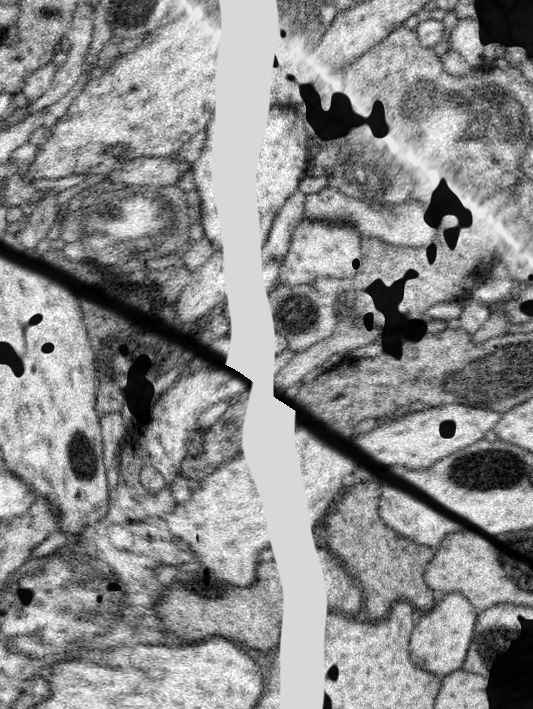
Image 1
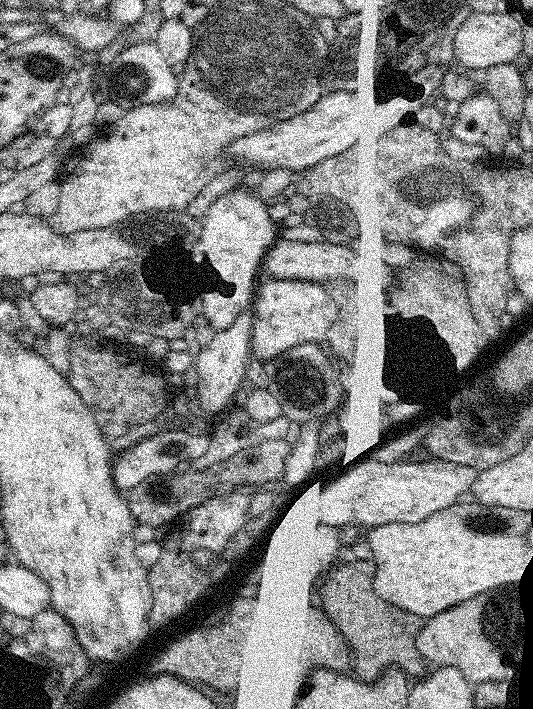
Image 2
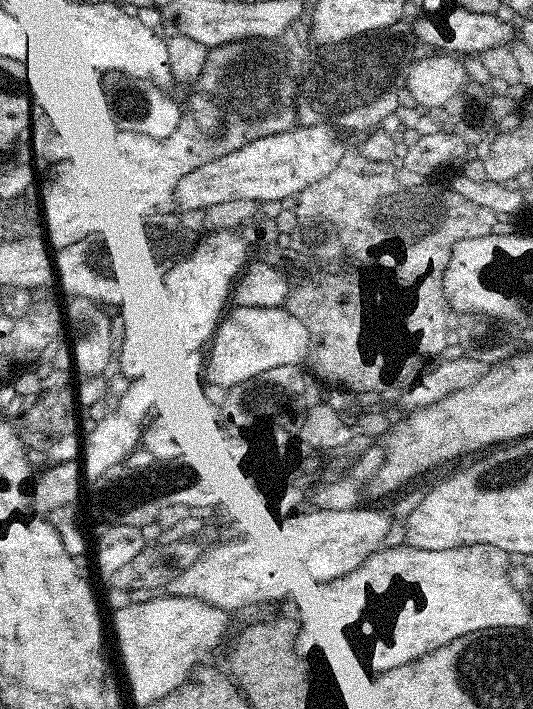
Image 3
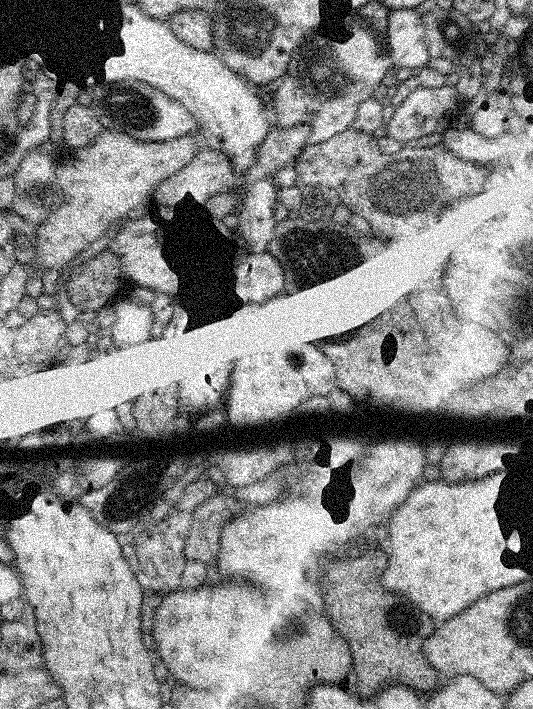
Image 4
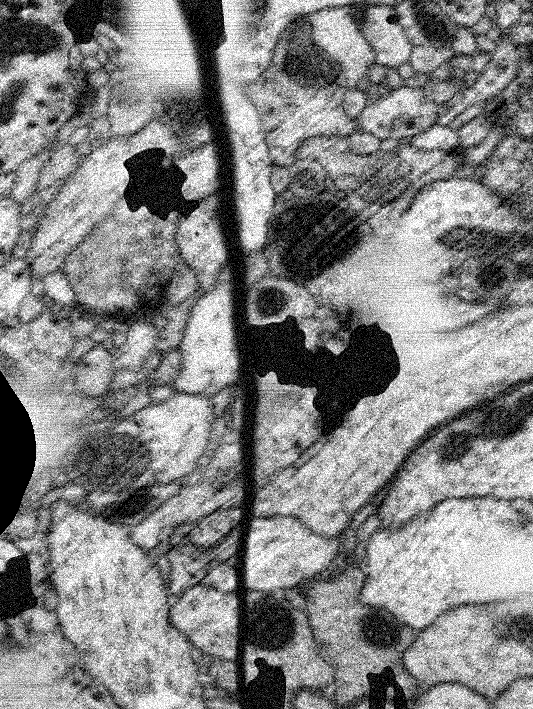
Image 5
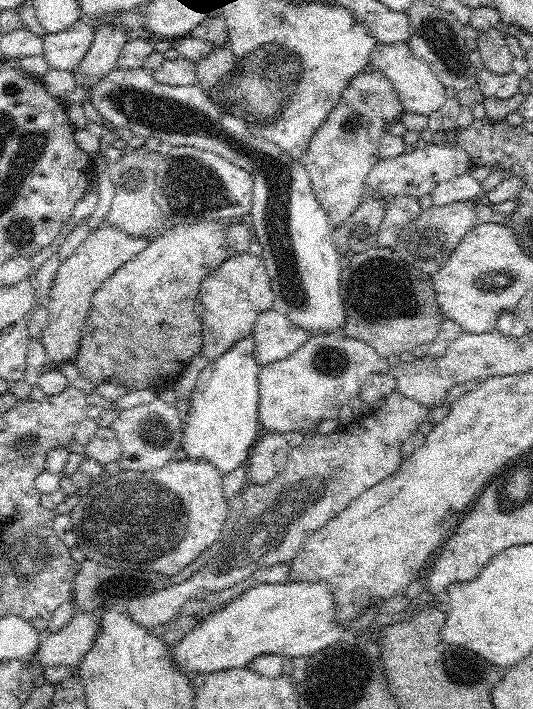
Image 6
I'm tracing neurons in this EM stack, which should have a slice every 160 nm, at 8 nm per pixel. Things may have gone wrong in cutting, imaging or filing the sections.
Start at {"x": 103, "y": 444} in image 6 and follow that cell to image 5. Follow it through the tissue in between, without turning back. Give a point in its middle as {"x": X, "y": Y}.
{"x": 93, "y": 376}

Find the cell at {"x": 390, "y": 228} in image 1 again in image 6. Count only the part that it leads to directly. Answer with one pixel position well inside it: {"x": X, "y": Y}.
{"x": 275, "y": 338}

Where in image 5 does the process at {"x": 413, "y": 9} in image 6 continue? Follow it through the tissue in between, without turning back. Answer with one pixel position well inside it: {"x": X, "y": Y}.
{"x": 424, "y": 23}

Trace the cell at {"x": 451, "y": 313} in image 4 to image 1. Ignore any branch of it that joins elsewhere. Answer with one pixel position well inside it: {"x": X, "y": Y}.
{"x": 392, "y": 96}

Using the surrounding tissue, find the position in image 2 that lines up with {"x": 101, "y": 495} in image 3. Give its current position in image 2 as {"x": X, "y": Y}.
{"x": 197, "y": 469}

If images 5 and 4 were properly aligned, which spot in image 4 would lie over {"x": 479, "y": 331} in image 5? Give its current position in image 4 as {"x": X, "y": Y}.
{"x": 526, "y": 371}

